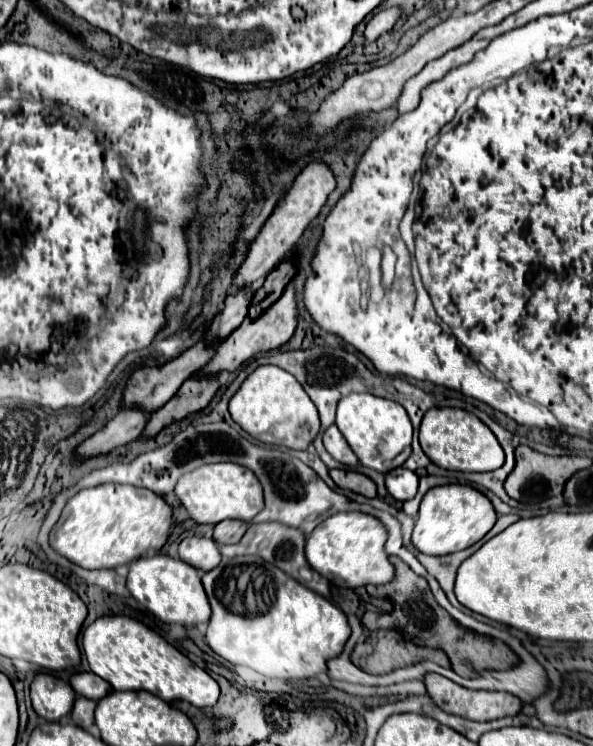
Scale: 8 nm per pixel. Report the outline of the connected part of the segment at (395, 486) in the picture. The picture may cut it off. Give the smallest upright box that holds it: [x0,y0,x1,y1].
[386,467,418,501]

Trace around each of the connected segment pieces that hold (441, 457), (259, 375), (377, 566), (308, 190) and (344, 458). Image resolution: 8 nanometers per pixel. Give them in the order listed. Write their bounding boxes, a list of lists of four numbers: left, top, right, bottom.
[[420,407,504,471],[230,365,320,449],[306,513,394,589],[234,163,336,289],[324,425,358,467]]

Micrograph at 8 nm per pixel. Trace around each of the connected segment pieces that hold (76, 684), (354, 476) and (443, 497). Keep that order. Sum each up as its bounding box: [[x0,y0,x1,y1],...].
[[70,671,112,701],[330,469,376,499],[412,485,496,555]]

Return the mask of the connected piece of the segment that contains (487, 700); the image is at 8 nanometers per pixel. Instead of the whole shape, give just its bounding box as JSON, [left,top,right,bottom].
[424,673,522,721]

